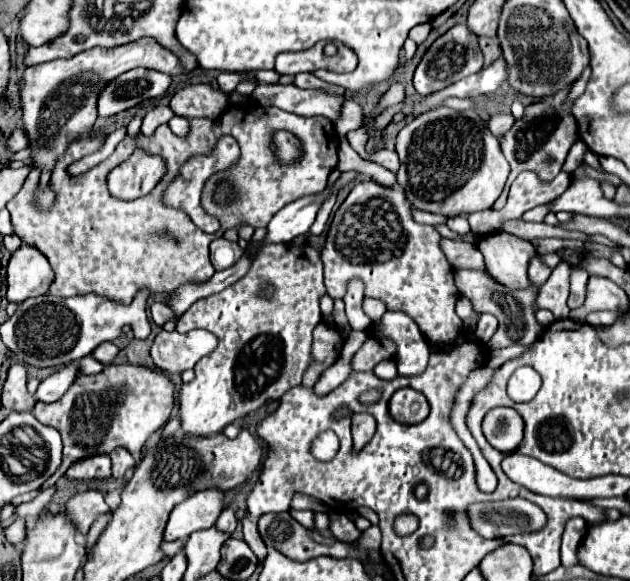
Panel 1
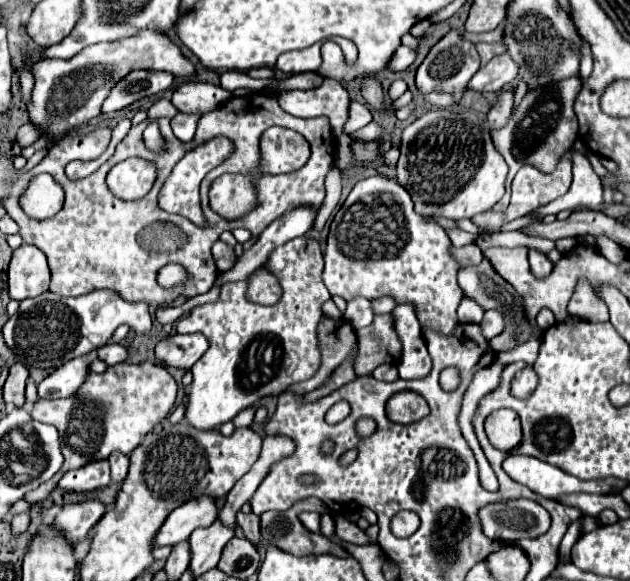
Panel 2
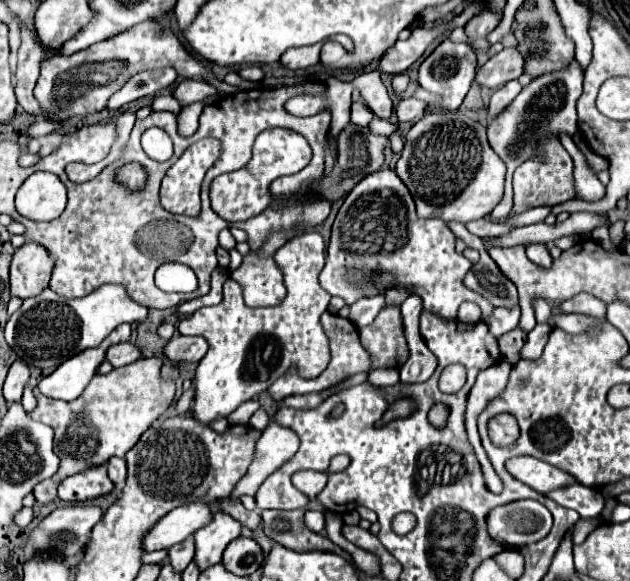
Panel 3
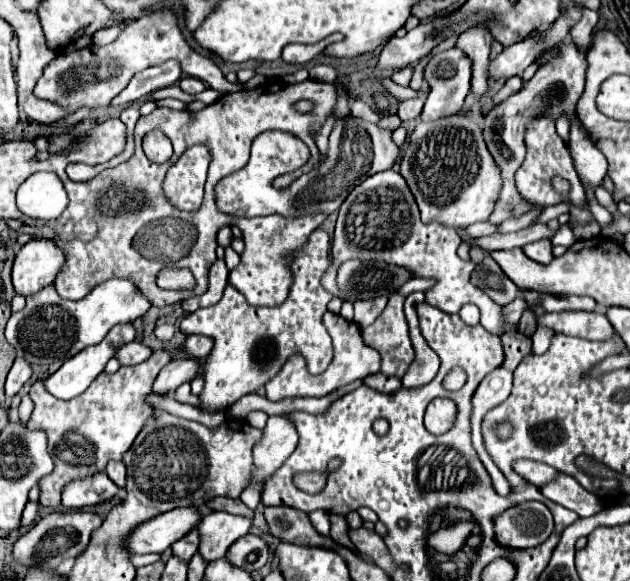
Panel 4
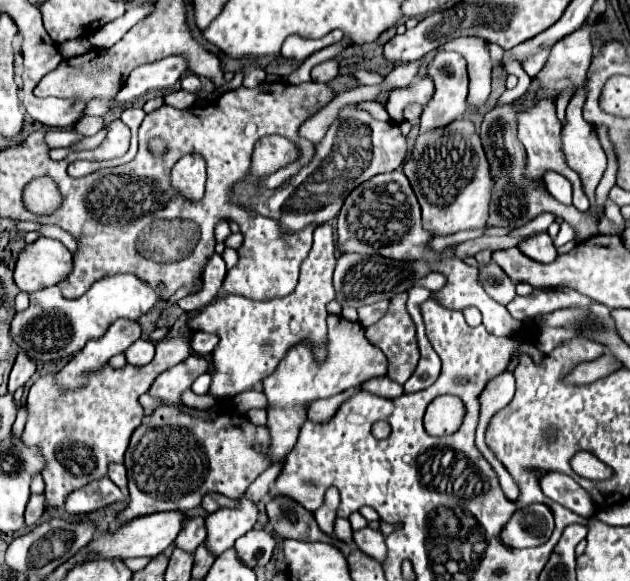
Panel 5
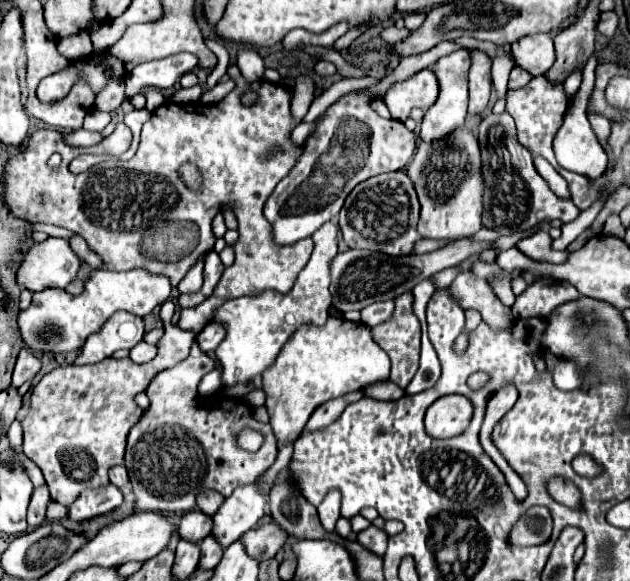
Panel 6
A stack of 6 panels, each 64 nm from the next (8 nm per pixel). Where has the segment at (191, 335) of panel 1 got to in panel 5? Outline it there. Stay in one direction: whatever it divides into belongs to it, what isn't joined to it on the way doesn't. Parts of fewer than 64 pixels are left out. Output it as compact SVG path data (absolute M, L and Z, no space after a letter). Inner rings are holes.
M194 332L192 342L190 342L192 350L198 356L208 356L214 350L216 344L218 344L218 336L216 334L206 334L206 332Z

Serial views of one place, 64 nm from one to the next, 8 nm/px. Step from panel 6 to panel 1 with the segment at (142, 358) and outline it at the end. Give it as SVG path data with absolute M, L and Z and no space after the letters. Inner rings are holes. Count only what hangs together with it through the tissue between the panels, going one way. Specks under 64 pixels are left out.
M108 342L108 344L100 344L100 348L96 348L94 352L92 352L92 358L96 358L98 362L102 362L102 364L110 364L116 356L118 356L118 348L112 344L112 342Z

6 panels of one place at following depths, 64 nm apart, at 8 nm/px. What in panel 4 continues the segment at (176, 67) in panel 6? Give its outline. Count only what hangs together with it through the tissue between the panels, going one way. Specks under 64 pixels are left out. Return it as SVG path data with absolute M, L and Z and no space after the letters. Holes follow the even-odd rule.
M168 60L156 68L146 68L144 72L138 72L130 80L130 84L112 100L112 106L114 108L126 106L134 100L140 100L142 96L152 94L154 90L172 86L180 80L180 76L182 76L182 72L180 72L180 66L176 64L176 60Z

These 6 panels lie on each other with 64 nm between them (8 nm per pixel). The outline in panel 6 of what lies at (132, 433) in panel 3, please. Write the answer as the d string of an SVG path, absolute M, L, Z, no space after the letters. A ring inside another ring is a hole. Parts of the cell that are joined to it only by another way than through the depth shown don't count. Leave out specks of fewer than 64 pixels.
M166 324L164 328L166 332L156 344L158 354L148 364L106 358L94 366L56 368L34 384L28 414L22 420L24 454L42 470L54 502L70 506L84 488L108 484L108 470L124 462L128 432L142 416L134 396L144 392L160 370L182 362L194 340L192 332L178 326Z

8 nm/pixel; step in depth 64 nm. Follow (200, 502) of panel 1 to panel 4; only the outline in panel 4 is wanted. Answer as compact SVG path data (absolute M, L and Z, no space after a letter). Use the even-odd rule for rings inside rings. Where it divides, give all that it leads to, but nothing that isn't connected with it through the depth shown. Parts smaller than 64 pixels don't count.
M174 508L164 512L140 526L130 536L128 548L134 554L150 554L150 552L164 552L176 540L184 538L190 530L194 530L202 520L198 508Z

